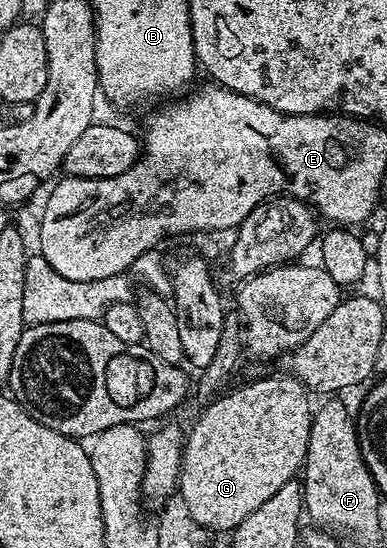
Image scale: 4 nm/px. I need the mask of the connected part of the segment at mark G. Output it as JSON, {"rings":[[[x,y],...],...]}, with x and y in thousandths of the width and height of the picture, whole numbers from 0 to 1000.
{"rings":[[[742,679],[705,690],[641,697],[612,712],[571,717],[525,743],[517,765],[473,801],[473,858],[465,861],[460,903],[478,914],[504,958],[537,967],[607,967],[656,927],[687,920],[729,883],[757,878],[778,863],[801,803],[801,774],[811,754],[801,714]]]}

